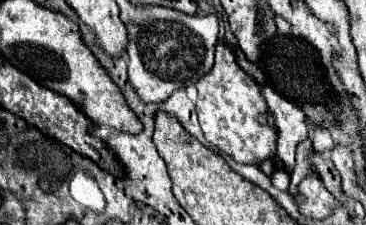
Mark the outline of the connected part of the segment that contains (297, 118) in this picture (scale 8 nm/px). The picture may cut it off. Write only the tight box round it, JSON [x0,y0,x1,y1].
[261,85,307,173]

